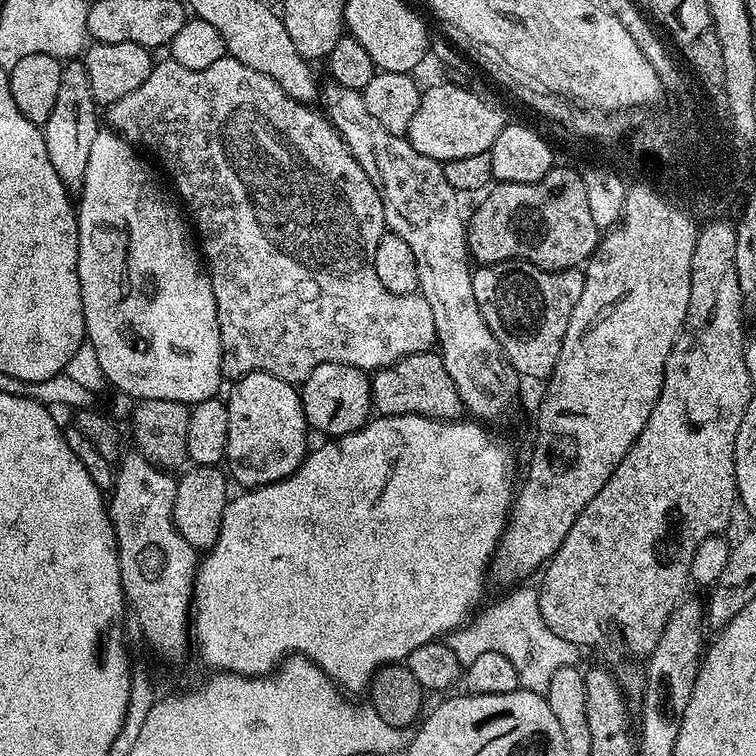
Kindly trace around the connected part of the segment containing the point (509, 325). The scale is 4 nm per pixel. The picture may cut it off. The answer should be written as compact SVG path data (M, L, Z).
M506 260L497 264L485 264L477 267L472 274L474 298L478 302L478 310L482 310L482 318L486 318L486 326L490 326L490 334L498 338L509 364L516 367L521 377L532 380L547 381L558 362L558 350L562 350L562 338L566 338L566 326L570 326L570 314L582 295L584 274L579 267L551 272L540 269L528 260Z

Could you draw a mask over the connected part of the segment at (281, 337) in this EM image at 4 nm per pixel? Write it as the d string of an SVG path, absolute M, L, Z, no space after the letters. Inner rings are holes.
M227 54L214 62L214 66L206 66L206 70L186 70L186 66L178 61L165 58L161 64L159 61L153 67L150 78L146 78L146 82L138 86L138 90L130 90L126 98L114 102L107 109L108 120L112 123L109 124L111 131L121 133L133 146L139 145L139 140L144 144L156 144L156 156L160 159L161 166L172 175L171 187L182 201L194 225L195 235L202 241L202 256L212 278L214 302L218 310L218 330L222 346L220 370L232 382L251 372L269 372L282 378L287 384L299 386L315 368L326 362L375 370L396 364L410 354L429 351L436 342L434 314L430 314L430 302L416 294L391 293L379 281L378 274L375 273L375 248L386 233L382 198L378 198L378 190L370 182L366 170L362 170L354 154L350 154L346 142L327 115L323 111L315 112L316 110L311 104L303 104L290 98L290 94L286 94L282 86L270 82L266 74L258 74L258 70L242 66L242 62Z

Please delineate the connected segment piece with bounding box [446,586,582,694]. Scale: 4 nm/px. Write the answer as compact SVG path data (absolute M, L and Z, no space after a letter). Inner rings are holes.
M528 586L513 587L509 596L502 597L486 612L481 611L475 617L476 622L474 620L466 624L468 632L463 632L461 628L449 632L446 642L450 650L454 650L461 666L476 661L478 654L505 655L510 658L514 670L518 670L520 688L525 692L543 694L550 686L550 678L554 678L555 672L562 670L562 666L576 664L582 652L575 644L566 642L566 638L558 638L558 634L554 634L554 630L546 626L542 610L538 606L539 591L535 587L524 587Z

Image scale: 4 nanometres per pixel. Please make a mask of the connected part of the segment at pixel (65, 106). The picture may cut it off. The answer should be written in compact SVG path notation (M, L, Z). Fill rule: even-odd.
M68 62L62 70L62 82L58 82L58 98L50 118L42 126L46 154L57 172L58 178L67 186L69 193L79 193L84 187L86 162L90 162L90 149L96 133L101 131L102 124L96 121L98 105L90 90L90 74L82 62Z

